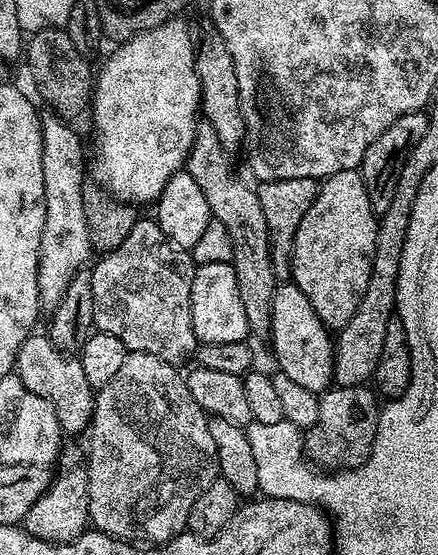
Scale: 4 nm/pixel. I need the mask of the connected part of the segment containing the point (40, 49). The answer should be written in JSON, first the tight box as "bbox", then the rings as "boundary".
{"bbox":[26,28,94,122],"boundary":[[[44,28],[40,32],[31,33],[26,44],[26,60],[28,56],[28,68],[32,71],[32,80],[40,91],[42,99],[48,103],[47,107],[55,111],[66,122],[75,121],[75,116],[80,116],[89,111],[92,94],[94,91],[94,68],[91,68],[89,57],[83,56],[70,42],[67,31],[64,28]]]}

